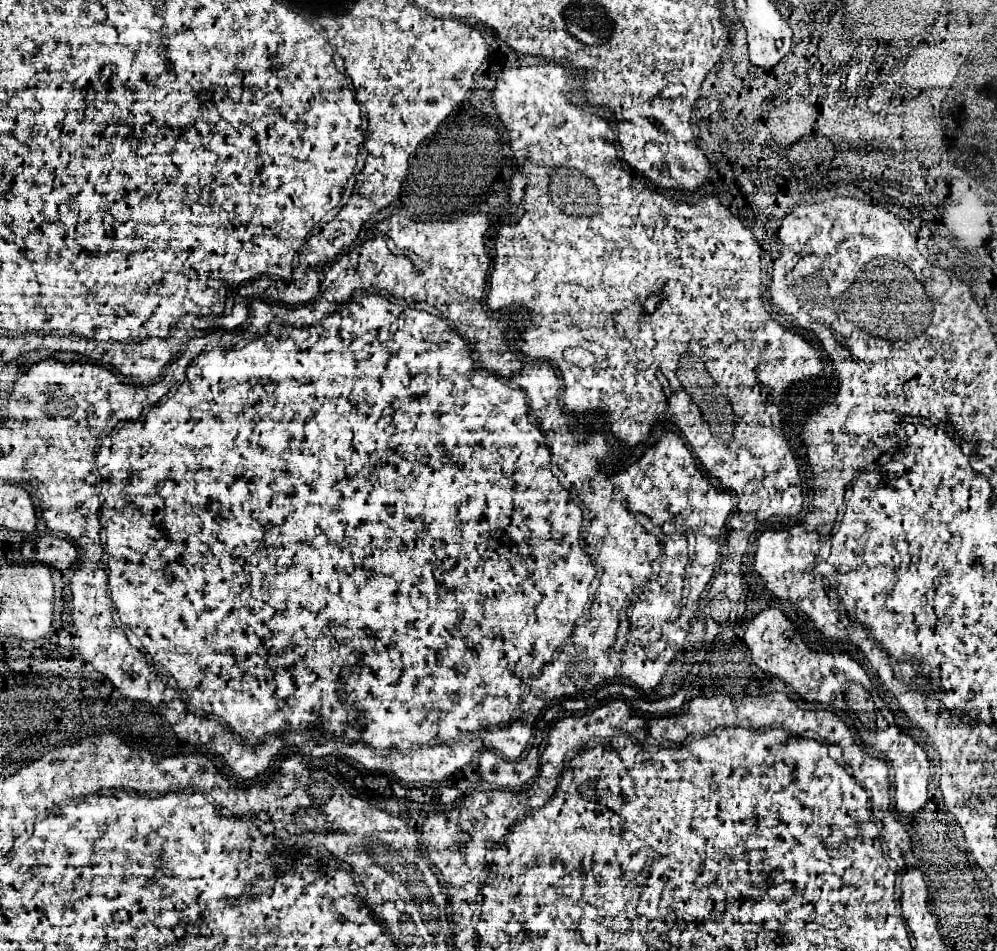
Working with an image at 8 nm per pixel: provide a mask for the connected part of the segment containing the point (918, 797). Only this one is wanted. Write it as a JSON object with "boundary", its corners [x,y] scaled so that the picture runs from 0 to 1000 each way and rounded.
{"boundary":[[[888,756],[880,758],[880,769],[878,771],[870,771],[864,760],[858,760],[868,777],[868,781],[876,781],[878,788],[882,788],[882,792],[888,796],[888,800],[896,807],[898,811],[898,853],[906,859],[914,859],[922,853],[926,853],[926,849],[930,846],[930,823],[932,823],[932,798],[926,790],[926,785],[922,785],[912,773],[904,771],[900,764],[892,762]]]}

